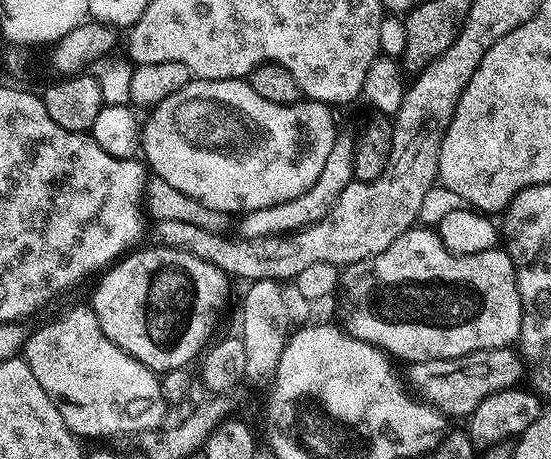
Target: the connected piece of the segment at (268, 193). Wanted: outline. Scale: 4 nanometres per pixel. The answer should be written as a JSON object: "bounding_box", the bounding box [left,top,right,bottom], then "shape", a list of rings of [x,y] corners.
{"bounding_box":[141,79,337,215],"shape":[[[192,79],[181,91],[150,110],[151,118],[141,125],[141,153],[147,156],[146,164],[158,180],[177,187],[177,191],[197,199],[197,203],[232,215],[258,214],[265,207],[305,195],[317,183],[317,175],[325,168],[325,159],[329,159],[337,136],[335,117],[330,111],[324,102],[310,99],[300,99],[294,105],[269,103],[269,99],[261,99],[243,79]]]}

